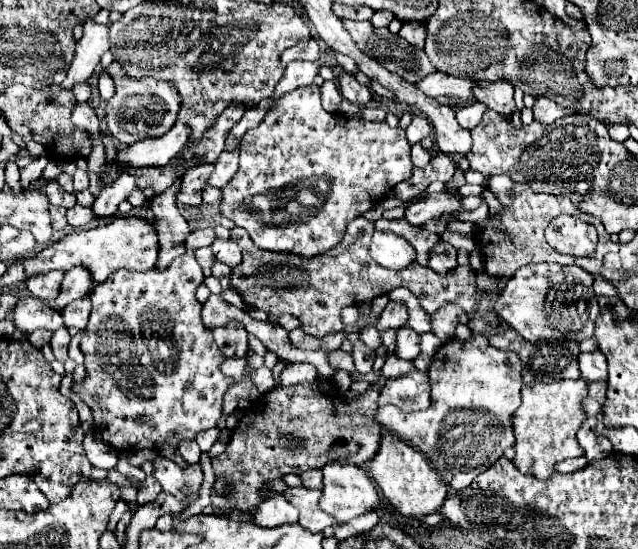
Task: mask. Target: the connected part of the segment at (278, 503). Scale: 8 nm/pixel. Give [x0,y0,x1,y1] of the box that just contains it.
[254,494,298,528]

